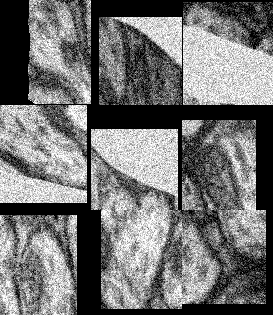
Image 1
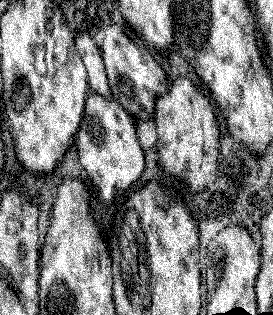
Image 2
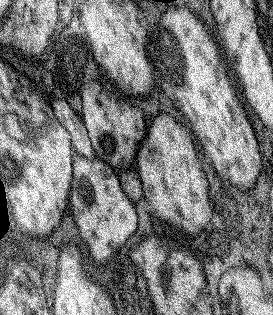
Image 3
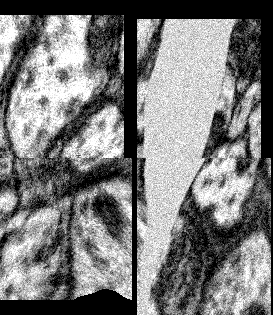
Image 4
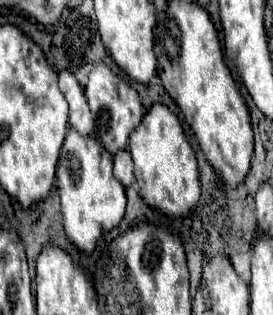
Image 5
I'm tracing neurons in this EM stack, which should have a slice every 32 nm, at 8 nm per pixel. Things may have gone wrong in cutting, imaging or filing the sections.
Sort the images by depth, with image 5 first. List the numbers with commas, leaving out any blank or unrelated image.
5, 4, 3, 2, 1

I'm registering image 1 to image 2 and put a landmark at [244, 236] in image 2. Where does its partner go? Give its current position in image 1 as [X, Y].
[52, 245]

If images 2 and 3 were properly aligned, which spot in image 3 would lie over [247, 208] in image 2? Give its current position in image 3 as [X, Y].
[248, 241]

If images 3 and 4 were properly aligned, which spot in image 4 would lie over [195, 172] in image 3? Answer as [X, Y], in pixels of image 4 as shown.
[73, 145]

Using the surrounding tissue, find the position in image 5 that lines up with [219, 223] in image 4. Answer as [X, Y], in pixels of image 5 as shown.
[90, 237]

